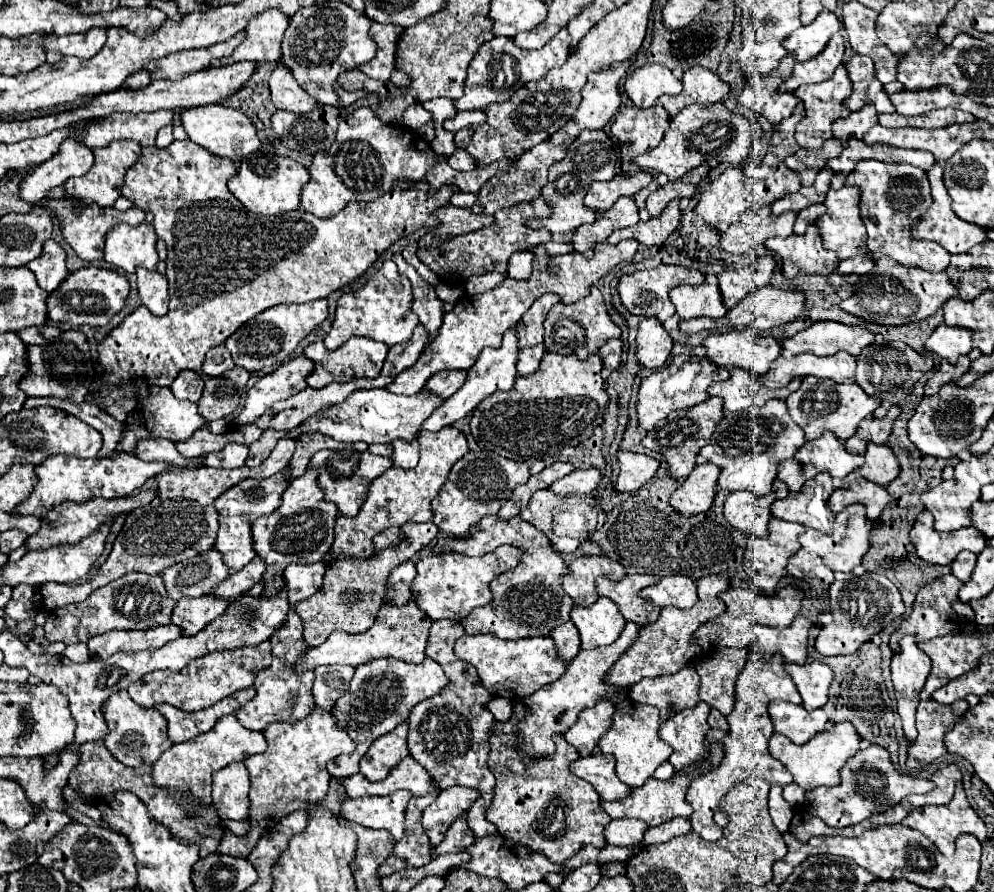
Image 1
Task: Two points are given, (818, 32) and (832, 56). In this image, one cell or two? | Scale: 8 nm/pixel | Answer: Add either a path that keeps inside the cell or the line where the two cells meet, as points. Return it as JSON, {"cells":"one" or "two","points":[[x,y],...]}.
{"cells":"two","points":[[795,62],[809,61],[810,59],[817,57],[826,48],[828,41],[836,33],[842,32]]}

